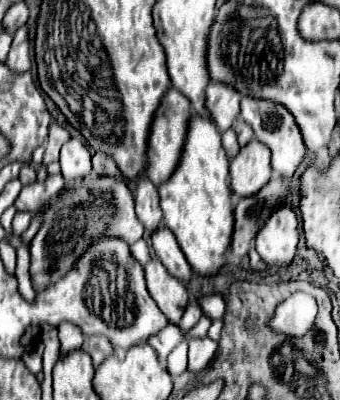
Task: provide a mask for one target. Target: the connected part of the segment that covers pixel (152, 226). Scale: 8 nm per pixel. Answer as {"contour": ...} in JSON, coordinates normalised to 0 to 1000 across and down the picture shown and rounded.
{"contour":[[[409,448],[397,478],[397,533],[421,558],[426,578],[456,583],[474,568],[474,518],[468,518],[468,478],[438,448]]]}

